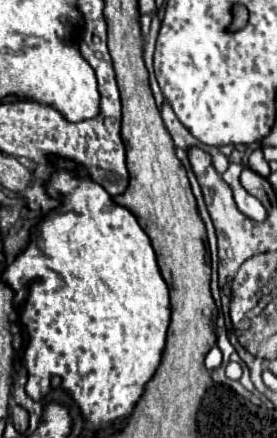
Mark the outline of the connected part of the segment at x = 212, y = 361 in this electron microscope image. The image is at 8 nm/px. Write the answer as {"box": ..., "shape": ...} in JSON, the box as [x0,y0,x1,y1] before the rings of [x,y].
{"box":[205,345,223,371],"shape":[[[215,345],[212,349],[208,352],[205,358],[205,367],[212,371],[218,368],[223,361],[223,356],[220,349]]]}

